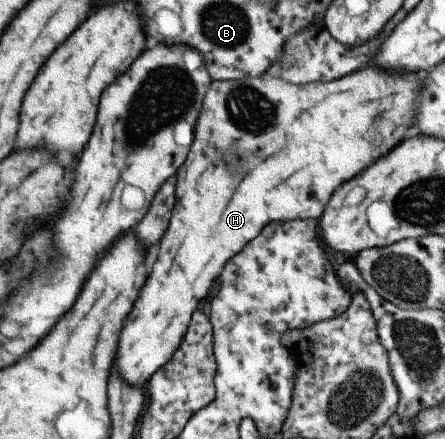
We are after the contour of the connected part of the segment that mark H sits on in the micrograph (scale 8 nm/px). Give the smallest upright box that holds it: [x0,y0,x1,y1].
[114,64,424,387]

